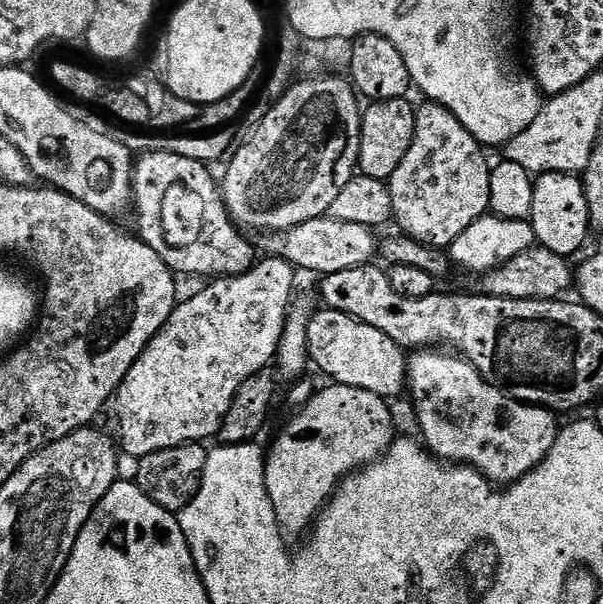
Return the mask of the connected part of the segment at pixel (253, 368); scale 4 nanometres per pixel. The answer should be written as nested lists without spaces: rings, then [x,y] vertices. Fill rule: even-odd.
[[[266,256],[255,261],[248,272],[234,278],[215,277],[211,286],[204,287],[187,302],[179,301],[175,305],[162,331],[146,345],[146,351],[132,364],[128,376],[124,376],[118,386],[117,437],[121,453],[140,459],[164,448],[183,446],[185,442],[202,444],[207,441],[205,438],[213,439],[217,435],[240,384],[275,361],[286,327],[286,315],[292,305],[294,277],[294,267],[283,258]]]

